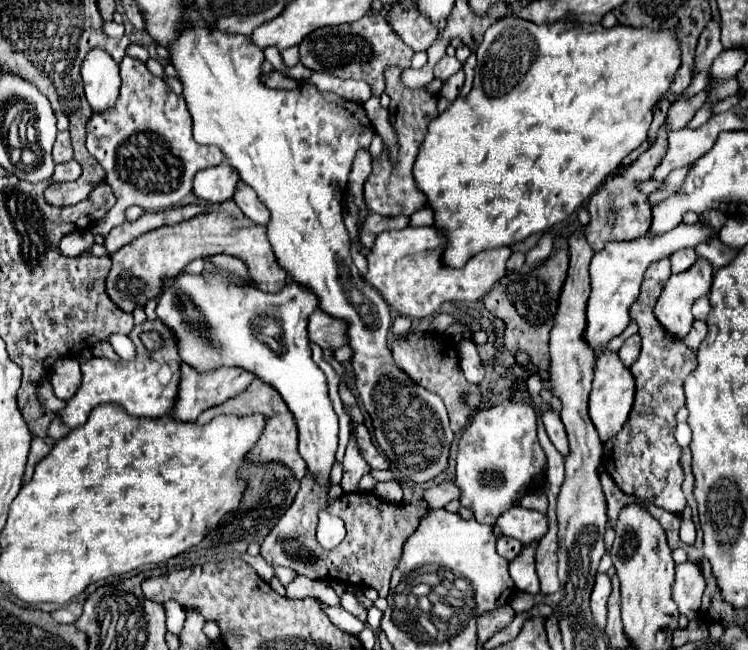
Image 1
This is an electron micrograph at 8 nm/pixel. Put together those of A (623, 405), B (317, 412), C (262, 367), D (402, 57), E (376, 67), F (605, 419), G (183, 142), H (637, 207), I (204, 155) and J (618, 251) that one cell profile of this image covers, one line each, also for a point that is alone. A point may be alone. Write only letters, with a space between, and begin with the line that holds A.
A F
B C
D E
G I
H
J

